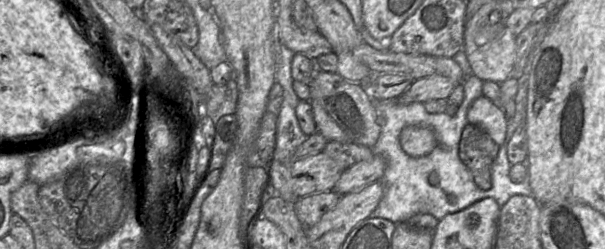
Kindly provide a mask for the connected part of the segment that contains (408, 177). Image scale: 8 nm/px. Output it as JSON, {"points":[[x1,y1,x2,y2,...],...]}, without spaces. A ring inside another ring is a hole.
{"points":[[474,74,466,76,463,80,464,99,462,103,456,109,447,109,441,113,428,113,424,103,402,104,397,99,379,100,376,96,371,95,381,126,380,136,373,151,375,155,381,156,386,162,381,180,385,188,384,195,377,208,372,212,372,217,388,219,397,224,407,222,412,216,421,213,430,214,441,220,446,215,459,212,484,198,491,197,502,207,514,195,532,196,529,169,523,182,513,182,510,178,511,163,507,155,508,143,520,125,524,111,526,111,527,98,524,98,524,94,526,90,528,91,528,81,523,80,523,74,519,79,519,88,514,98,515,113,508,119,506,139,500,146,497,158,492,164,491,188,487,190,479,188,474,182,472,173,459,157,461,135,468,124,467,112,471,104,483,95,483,83,484,81],[409,125,427,126,434,131,437,144,430,154,412,157,404,152,400,143,400,134,403,128],[432,171,437,171,439,174,437,185,432,185,429,182,429,175]]}

